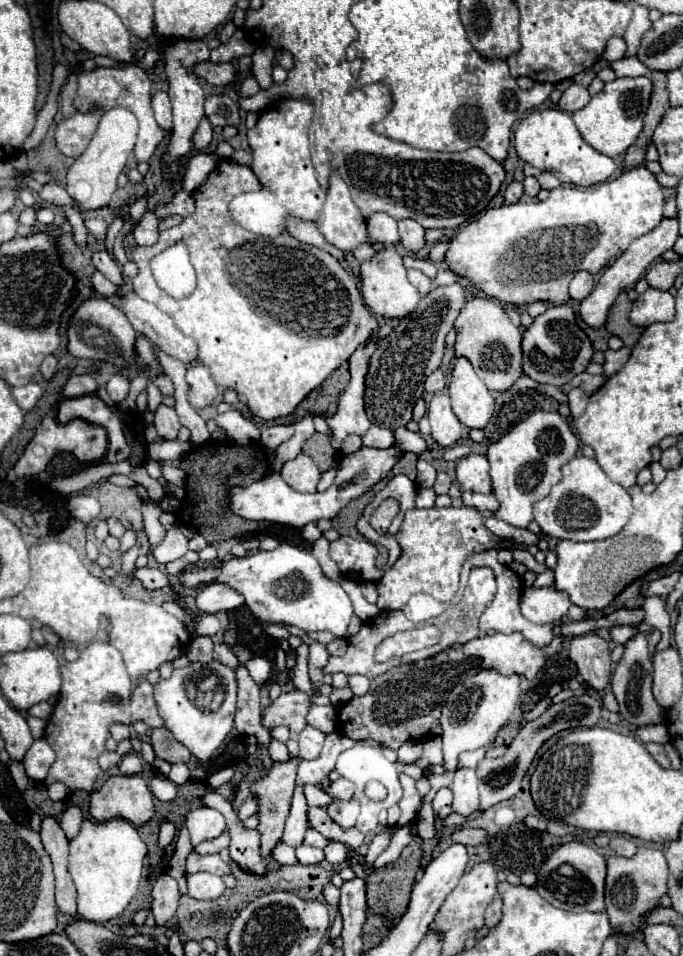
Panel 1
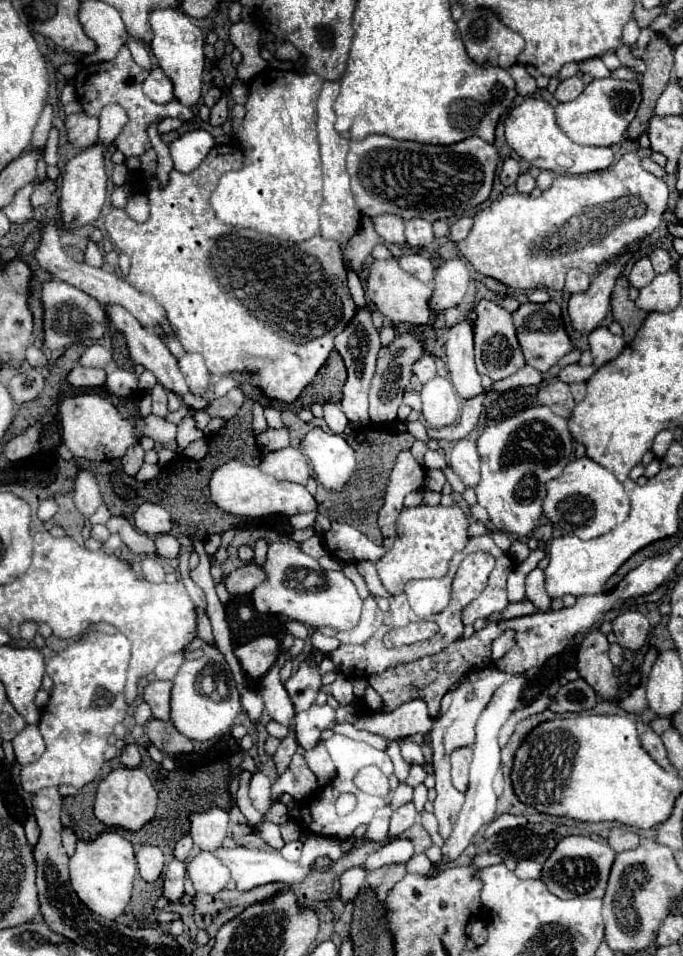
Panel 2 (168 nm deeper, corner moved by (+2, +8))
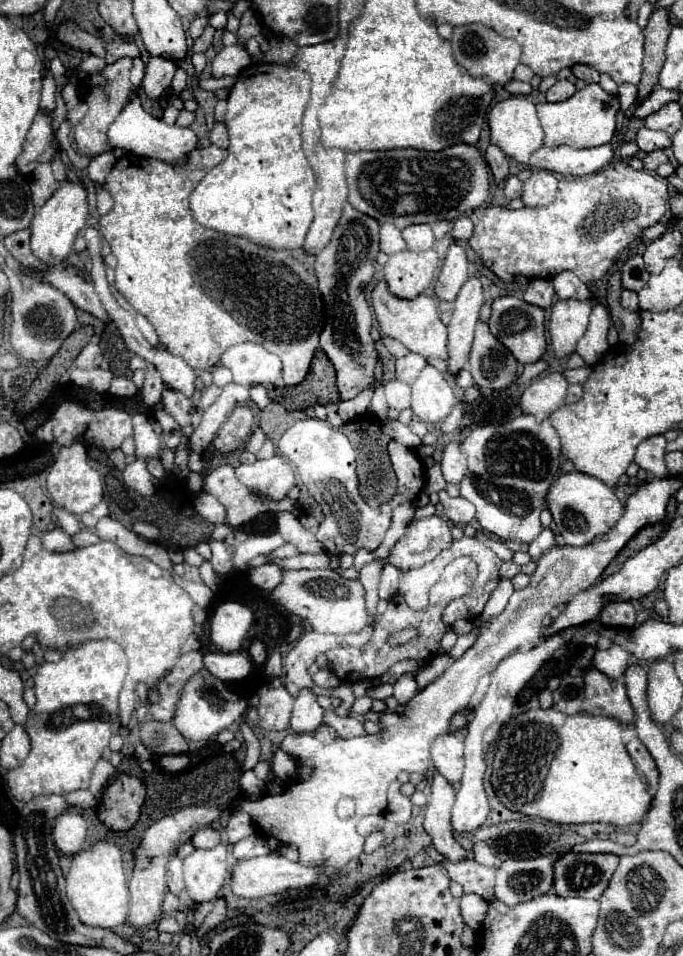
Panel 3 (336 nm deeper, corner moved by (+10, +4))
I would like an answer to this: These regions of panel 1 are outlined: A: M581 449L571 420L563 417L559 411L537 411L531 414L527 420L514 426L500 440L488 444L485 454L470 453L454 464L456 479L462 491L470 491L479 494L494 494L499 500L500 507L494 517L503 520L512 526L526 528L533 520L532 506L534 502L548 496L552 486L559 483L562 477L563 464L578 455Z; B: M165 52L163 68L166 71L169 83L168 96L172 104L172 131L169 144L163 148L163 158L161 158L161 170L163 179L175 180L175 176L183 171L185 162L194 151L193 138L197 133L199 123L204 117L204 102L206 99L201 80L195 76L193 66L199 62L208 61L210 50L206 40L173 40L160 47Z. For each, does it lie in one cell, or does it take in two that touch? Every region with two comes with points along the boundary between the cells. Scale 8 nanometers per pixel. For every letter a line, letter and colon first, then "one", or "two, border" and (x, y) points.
A: two, border (485, 454), (493, 486), (492, 492)
B: one

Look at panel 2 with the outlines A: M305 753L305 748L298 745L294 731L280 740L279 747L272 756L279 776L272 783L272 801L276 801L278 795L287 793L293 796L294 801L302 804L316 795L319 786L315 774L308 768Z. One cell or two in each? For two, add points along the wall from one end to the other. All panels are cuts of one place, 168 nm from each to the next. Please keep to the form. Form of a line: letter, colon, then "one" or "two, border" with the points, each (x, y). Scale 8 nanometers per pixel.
A: two, border (298, 745), (286, 769), (280, 776)

